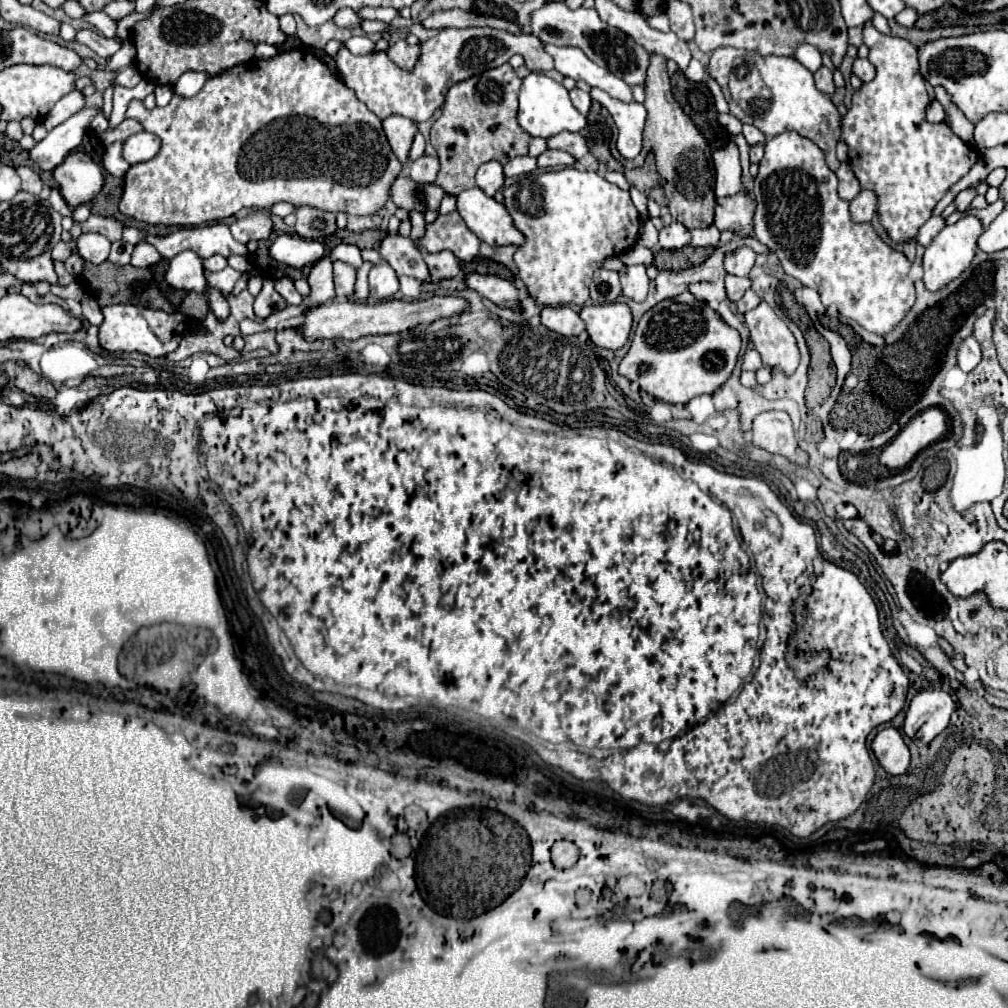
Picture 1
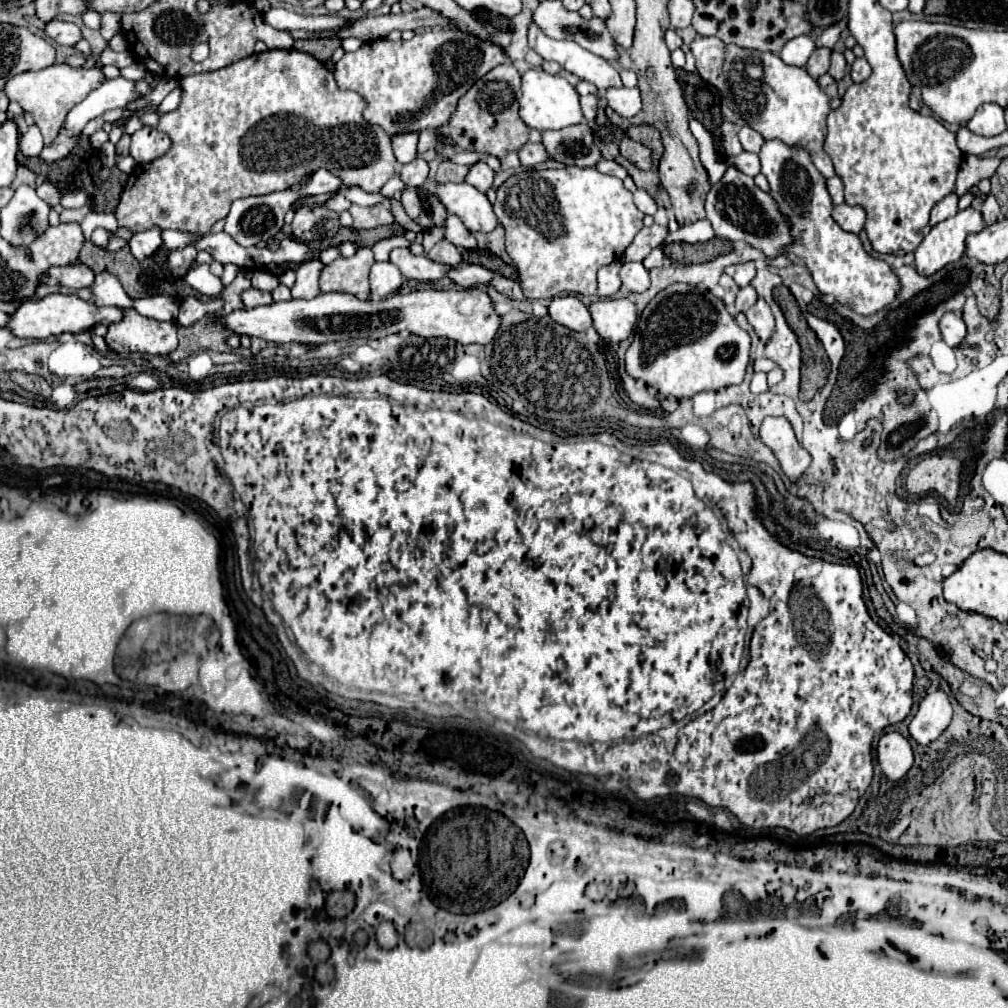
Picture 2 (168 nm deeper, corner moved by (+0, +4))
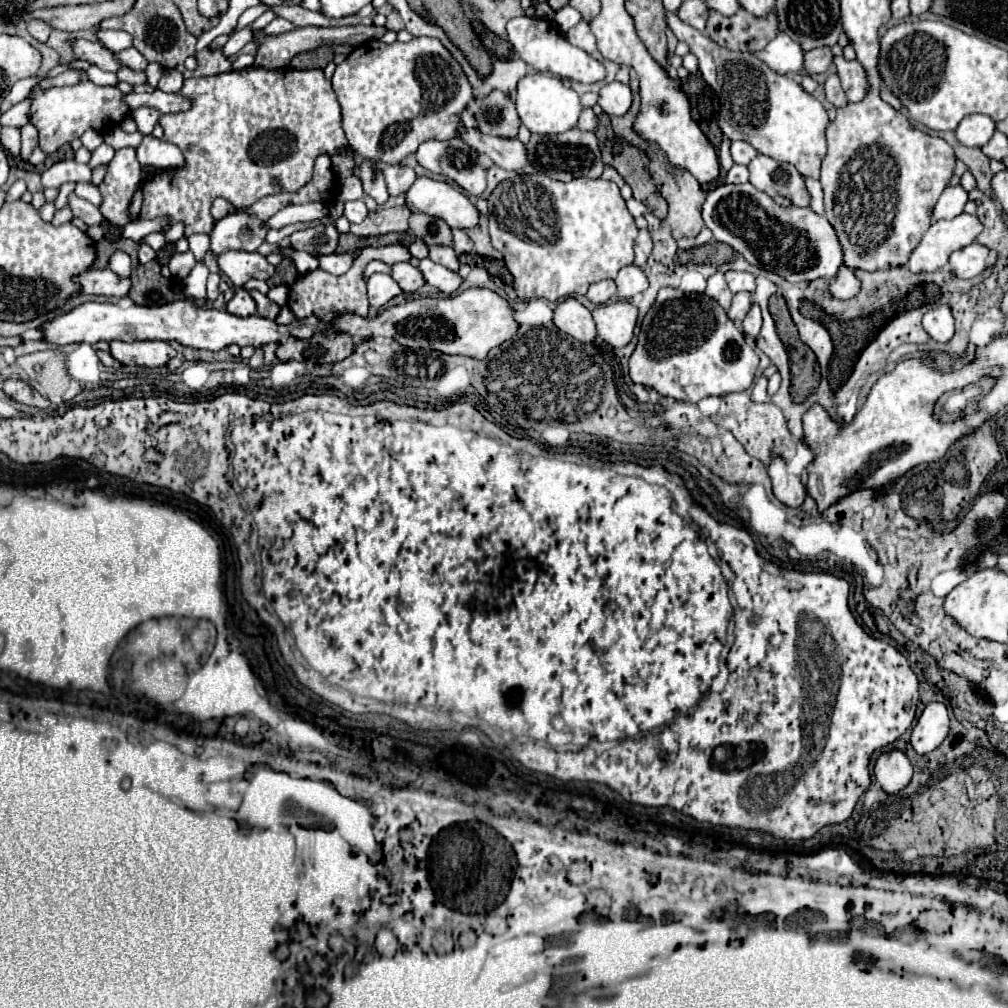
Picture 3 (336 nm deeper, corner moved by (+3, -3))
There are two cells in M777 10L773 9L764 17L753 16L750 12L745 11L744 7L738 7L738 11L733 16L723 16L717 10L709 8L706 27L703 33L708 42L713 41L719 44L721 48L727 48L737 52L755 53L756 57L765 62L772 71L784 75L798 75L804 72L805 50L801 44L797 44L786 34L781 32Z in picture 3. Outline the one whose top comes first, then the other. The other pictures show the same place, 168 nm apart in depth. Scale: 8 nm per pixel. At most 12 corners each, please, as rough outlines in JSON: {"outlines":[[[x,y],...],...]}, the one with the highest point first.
{"outlines":[[[709,8],[703,33],[721,48],[756,53],[781,32],[776,9],[761,18]],[[785,32],[755,55],[778,74],[804,72],[805,50]]]}

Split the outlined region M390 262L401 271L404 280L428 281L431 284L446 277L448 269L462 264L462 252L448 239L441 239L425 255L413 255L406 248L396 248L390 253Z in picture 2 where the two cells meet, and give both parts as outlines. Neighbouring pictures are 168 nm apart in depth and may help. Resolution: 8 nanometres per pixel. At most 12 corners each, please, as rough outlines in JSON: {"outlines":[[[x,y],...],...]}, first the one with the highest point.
{"outlines":[[[441,239],[428,253],[435,263],[455,267],[462,252],[448,239]],[[406,248],[390,253],[390,262],[404,280],[428,281],[446,277],[449,265]]]}

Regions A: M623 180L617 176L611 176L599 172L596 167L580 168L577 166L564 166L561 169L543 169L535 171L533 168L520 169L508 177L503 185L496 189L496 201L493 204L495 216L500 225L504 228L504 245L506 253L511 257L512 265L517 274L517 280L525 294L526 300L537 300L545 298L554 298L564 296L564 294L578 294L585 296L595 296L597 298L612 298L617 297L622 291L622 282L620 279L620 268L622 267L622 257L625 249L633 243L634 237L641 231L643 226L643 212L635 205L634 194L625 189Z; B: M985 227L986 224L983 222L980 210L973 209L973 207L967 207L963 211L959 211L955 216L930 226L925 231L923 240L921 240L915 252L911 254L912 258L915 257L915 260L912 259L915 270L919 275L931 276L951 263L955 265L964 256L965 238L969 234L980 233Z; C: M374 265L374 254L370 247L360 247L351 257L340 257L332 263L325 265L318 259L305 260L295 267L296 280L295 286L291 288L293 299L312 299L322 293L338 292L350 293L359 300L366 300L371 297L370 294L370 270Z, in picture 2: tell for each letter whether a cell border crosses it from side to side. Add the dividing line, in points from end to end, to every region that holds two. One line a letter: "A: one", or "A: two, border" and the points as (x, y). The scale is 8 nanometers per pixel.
A: two, border (620, 261), (610, 262), (596, 272), (595, 295)
B: one
C: two, border (325, 265), (318, 277), (318, 290), (320, 293)

